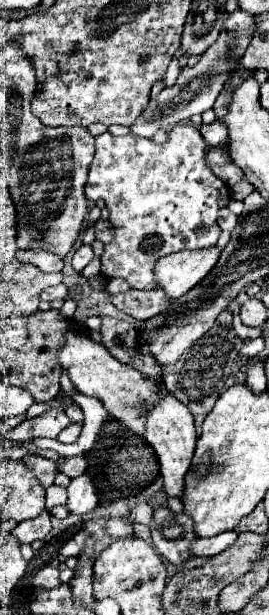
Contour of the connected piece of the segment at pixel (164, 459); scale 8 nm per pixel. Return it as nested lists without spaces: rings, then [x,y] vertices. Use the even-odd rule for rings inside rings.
[[[174,395],[164,397],[156,405],[156,409],[152,409],[152,413],[148,415],[144,437],[146,437],[146,441],[152,445],[152,449],[158,455],[160,475],[164,479],[164,489],[166,489],[168,497],[182,499],[182,495],[184,495],[184,477],[186,477],[186,473],[190,469],[194,447],[196,447],[196,437],[198,437],[196,431],[194,431],[194,417],[192,417],[192,413]]]

